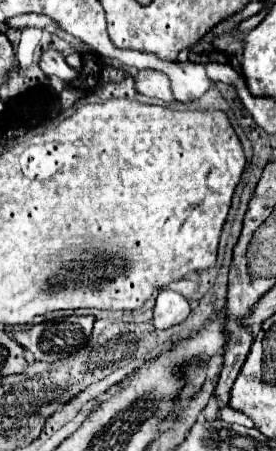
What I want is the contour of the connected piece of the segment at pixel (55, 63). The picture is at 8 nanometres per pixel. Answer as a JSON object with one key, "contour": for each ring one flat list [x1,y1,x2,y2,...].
{"contour":[[45,51,39,59,39,67,47,77,59,77,61,81,73,81,77,77,75,69,65,63,65,57,59,51]]}

